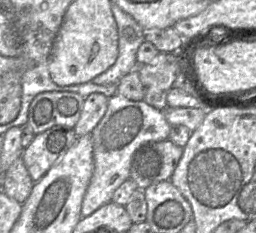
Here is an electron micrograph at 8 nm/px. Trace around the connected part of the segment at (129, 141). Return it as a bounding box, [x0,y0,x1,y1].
[81,94,171,217]

